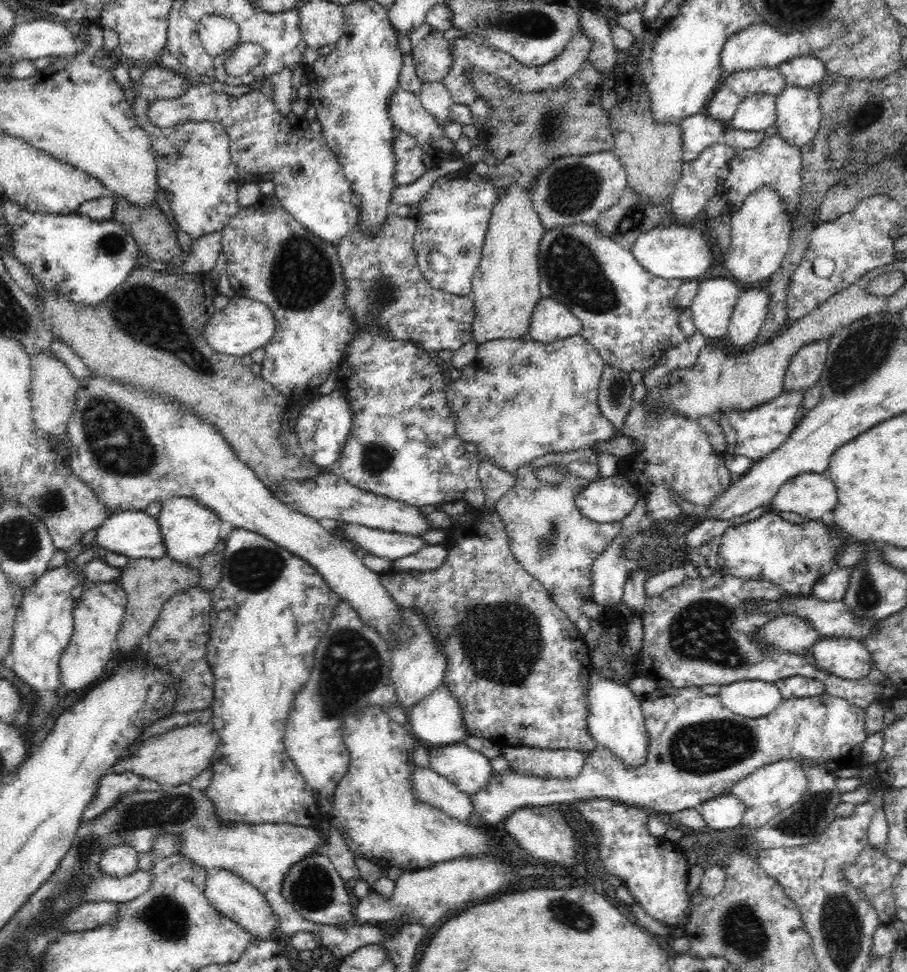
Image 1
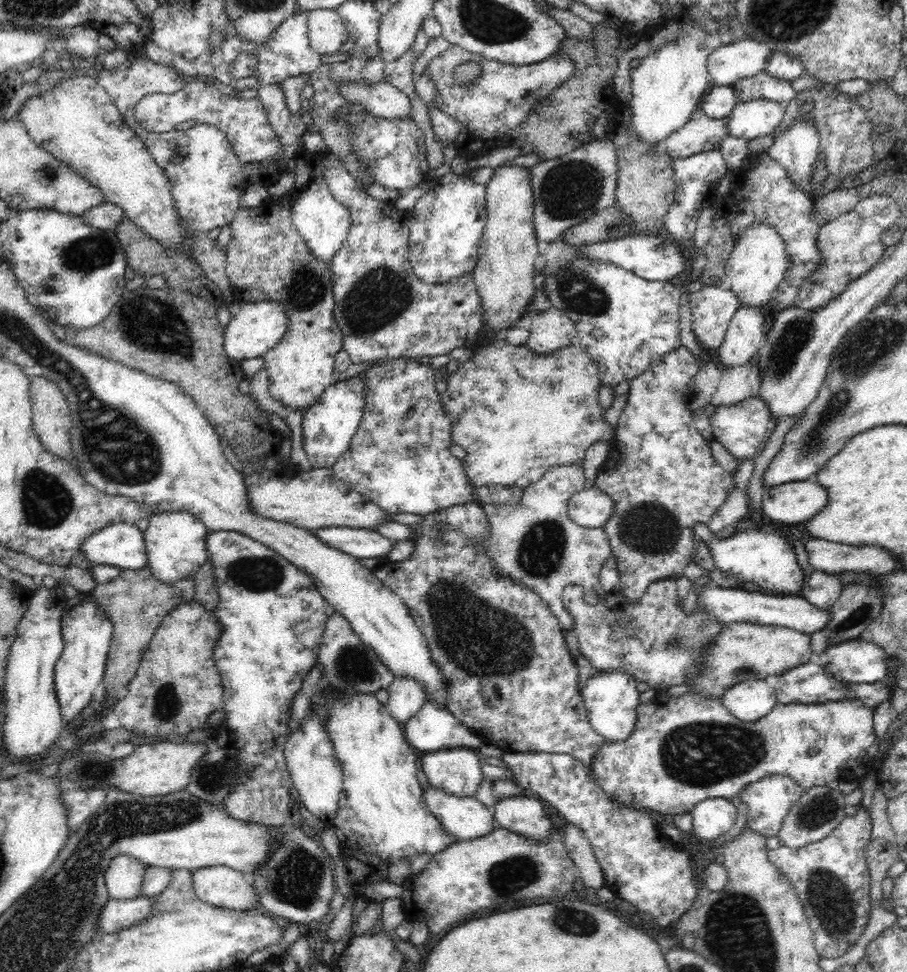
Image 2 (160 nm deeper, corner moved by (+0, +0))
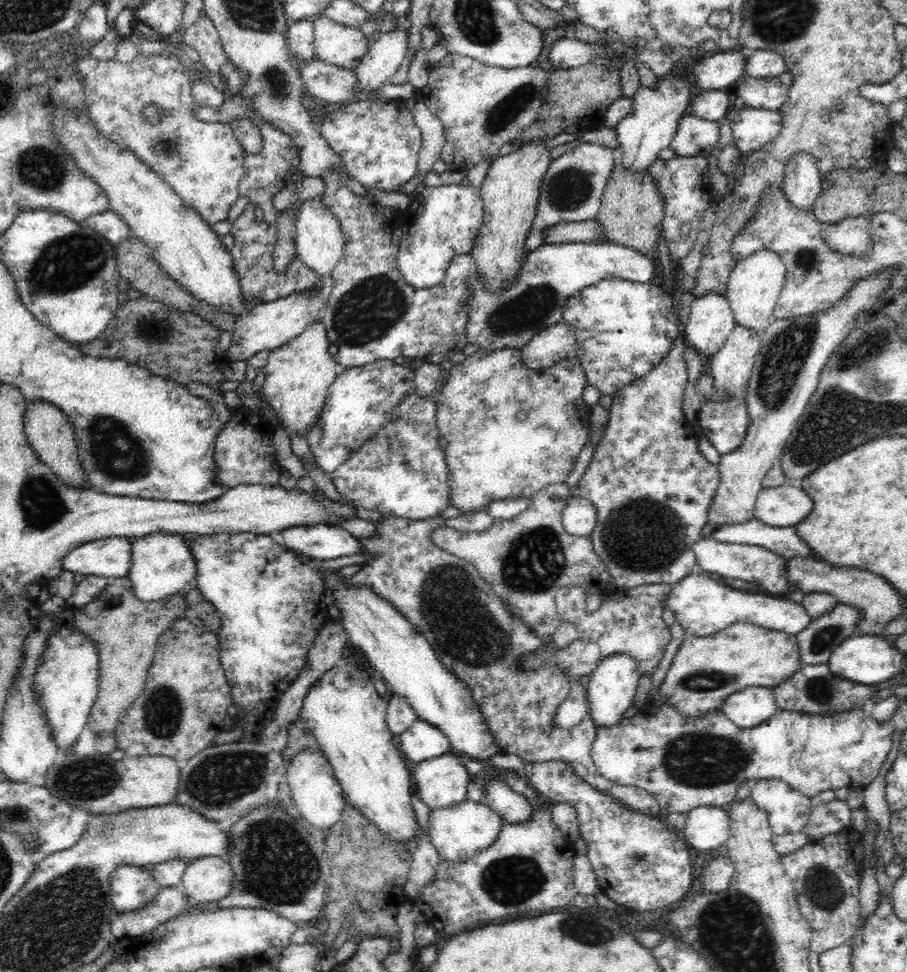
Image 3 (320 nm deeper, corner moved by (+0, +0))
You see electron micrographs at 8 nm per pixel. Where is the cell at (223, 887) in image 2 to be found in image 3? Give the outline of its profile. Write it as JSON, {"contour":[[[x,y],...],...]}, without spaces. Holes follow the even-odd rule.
{"contour":[[[206,856],[187,864],[182,876],[183,892],[195,903],[216,904],[228,896],[234,872],[227,860]]]}

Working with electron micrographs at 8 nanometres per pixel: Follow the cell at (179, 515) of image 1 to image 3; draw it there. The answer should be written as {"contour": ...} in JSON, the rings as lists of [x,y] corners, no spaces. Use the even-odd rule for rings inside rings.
{"contour":[[[148,534],[132,541],[131,565],[127,574],[138,600],[154,602],[185,591],[195,582],[196,563],[190,552],[190,536],[186,534]]]}

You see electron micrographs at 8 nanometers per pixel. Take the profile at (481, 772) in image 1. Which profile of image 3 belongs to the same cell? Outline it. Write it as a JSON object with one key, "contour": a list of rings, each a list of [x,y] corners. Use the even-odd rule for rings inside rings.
{"contour":[[[452,752],[409,764],[416,778],[417,798],[429,808],[446,808],[467,797],[471,774]]]}

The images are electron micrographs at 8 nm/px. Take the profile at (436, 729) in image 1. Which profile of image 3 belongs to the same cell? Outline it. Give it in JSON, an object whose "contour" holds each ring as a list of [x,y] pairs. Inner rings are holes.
{"contour":[[[419,718],[399,734],[397,740],[401,755],[409,764],[451,752],[448,737],[439,728]]]}

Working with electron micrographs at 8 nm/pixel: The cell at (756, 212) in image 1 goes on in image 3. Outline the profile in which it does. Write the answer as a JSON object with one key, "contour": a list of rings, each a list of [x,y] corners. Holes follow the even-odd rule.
{"contour":[[[765,248],[736,261],[728,276],[726,297],[738,326],[755,330],[760,336],[764,334],[764,330],[774,320],[773,312],[782,295],[786,273],[787,268],[781,258]]]}

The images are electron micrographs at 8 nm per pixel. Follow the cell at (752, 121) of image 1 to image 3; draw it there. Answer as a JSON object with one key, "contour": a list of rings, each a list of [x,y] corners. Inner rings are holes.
{"contour":[[[740,108],[729,110],[728,119],[734,146],[743,155],[753,153],[774,140],[782,128],[780,110]]]}

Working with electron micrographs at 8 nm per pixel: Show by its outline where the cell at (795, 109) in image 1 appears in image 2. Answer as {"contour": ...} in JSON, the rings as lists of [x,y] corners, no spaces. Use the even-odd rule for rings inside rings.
{"contour":[[[798,118],[794,126],[777,131],[768,155],[785,168],[794,186],[810,193],[814,163],[819,158],[819,134],[813,124]]]}

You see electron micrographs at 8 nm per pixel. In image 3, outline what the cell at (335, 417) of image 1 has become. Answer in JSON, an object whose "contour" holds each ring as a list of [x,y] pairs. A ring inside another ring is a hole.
{"contour":[[[374,360],[365,366],[341,369],[340,374],[329,387],[329,394],[324,401],[316,423],[310,427],[306,435],[312,455],[317,466],[325,473],[334,472],[340,464],[344,464],[368,438],[376,435],[393,414],[392,410],[405,400],[407,395],[415,392],[415,371],[396,364],[392,360]]]}

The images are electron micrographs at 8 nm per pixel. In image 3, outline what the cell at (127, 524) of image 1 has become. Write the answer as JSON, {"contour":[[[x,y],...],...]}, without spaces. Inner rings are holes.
{"contour":[[[112,536],[86,542],[64,557],[62,568],[79,578],[92,575],[113,580],[127,576],[132,554],[130,540],[125,536]]]}

